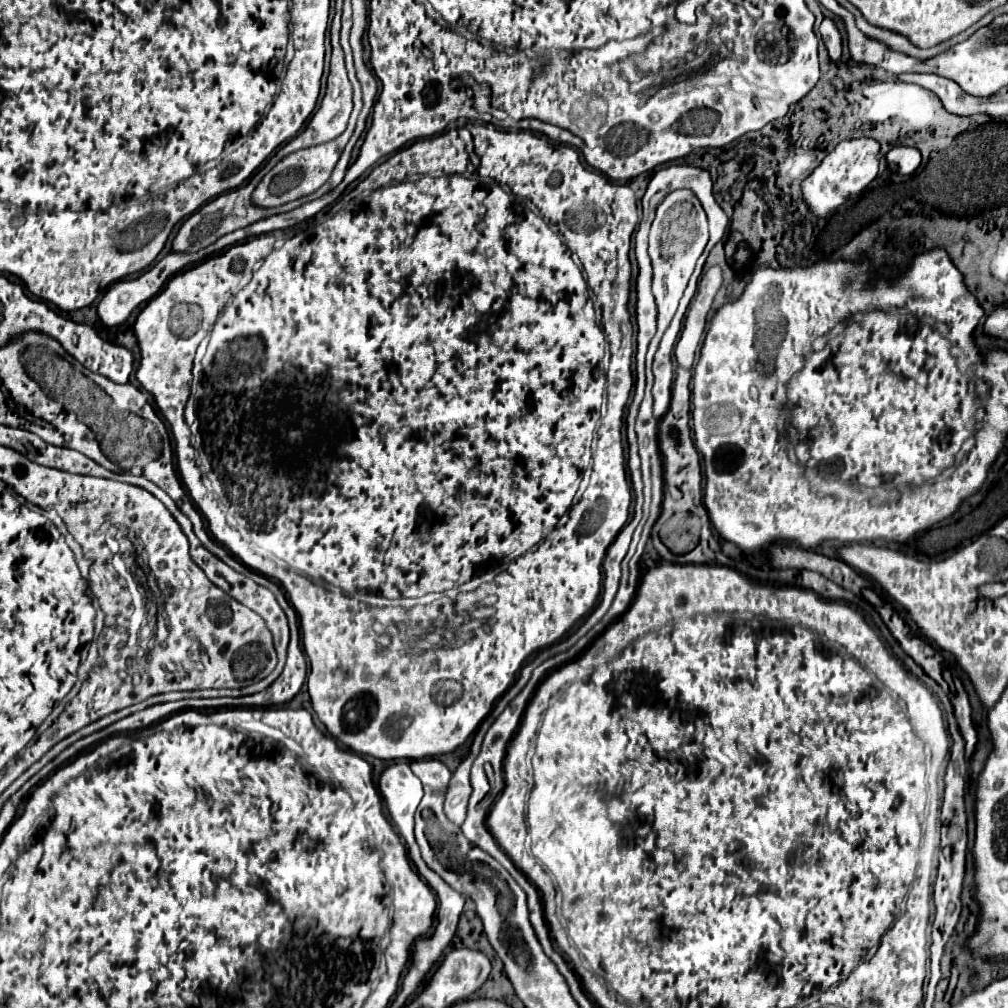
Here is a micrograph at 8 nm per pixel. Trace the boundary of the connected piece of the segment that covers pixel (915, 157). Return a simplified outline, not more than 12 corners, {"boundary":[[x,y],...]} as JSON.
{"boundary":[[893,147],[887,165],[893,173],[911,175],[921,163],[915,147]]}

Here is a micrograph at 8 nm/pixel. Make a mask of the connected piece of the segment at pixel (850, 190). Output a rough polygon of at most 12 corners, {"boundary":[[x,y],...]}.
{"boundary":[[841,141],[803,181],[803,197],[827,217],[875,177],[879,143]]}

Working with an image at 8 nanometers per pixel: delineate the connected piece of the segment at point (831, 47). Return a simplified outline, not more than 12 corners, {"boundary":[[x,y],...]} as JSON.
{"boundary":[[831,19],[819,25],[829,59],[841,57],[841,33]]}

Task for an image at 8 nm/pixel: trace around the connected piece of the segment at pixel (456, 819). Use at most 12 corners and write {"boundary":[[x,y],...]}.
{"boundary":[[453,775],[445,813],[457,825],[465,821],[469,775]]}

